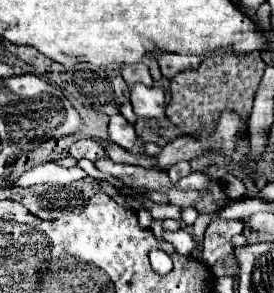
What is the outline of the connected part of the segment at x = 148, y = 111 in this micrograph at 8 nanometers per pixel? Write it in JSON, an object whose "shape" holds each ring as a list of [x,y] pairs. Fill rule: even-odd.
{"shape":[[[134,83],[130,87],[130,103],[138,117],[162,121],[160,125],[170,125],[164,115],[164,91],[160,87],[146,87],[142,83]]]}

